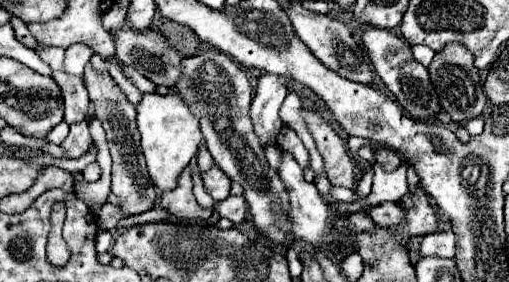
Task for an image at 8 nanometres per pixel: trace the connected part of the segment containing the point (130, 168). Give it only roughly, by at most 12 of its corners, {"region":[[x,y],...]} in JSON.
{"region":[[112,76],[84,82],[112,154],[112,192],[126,214],[152,210],[134,106]]}

